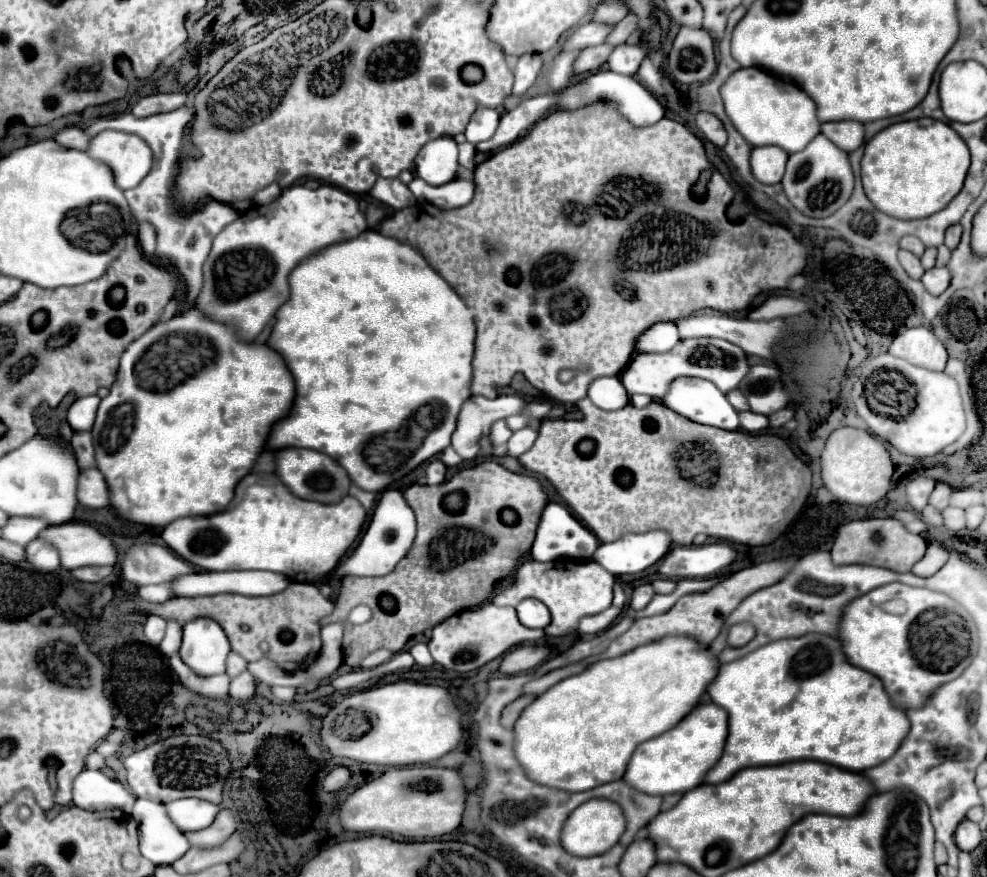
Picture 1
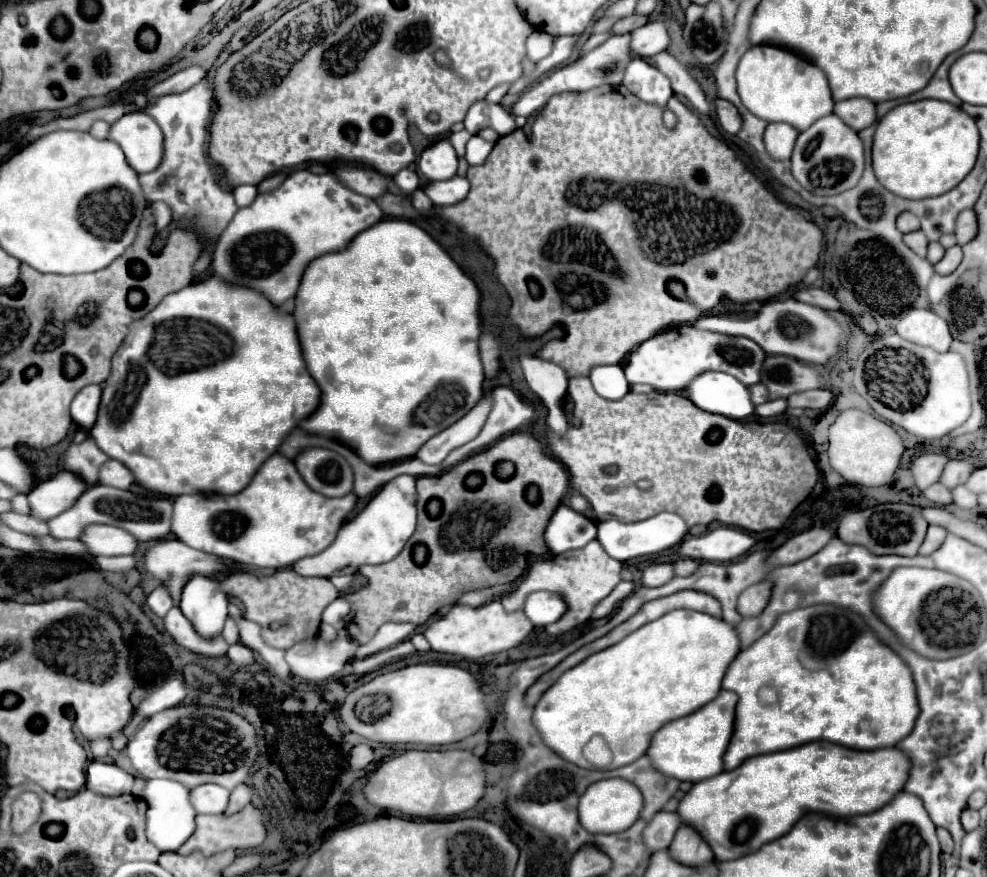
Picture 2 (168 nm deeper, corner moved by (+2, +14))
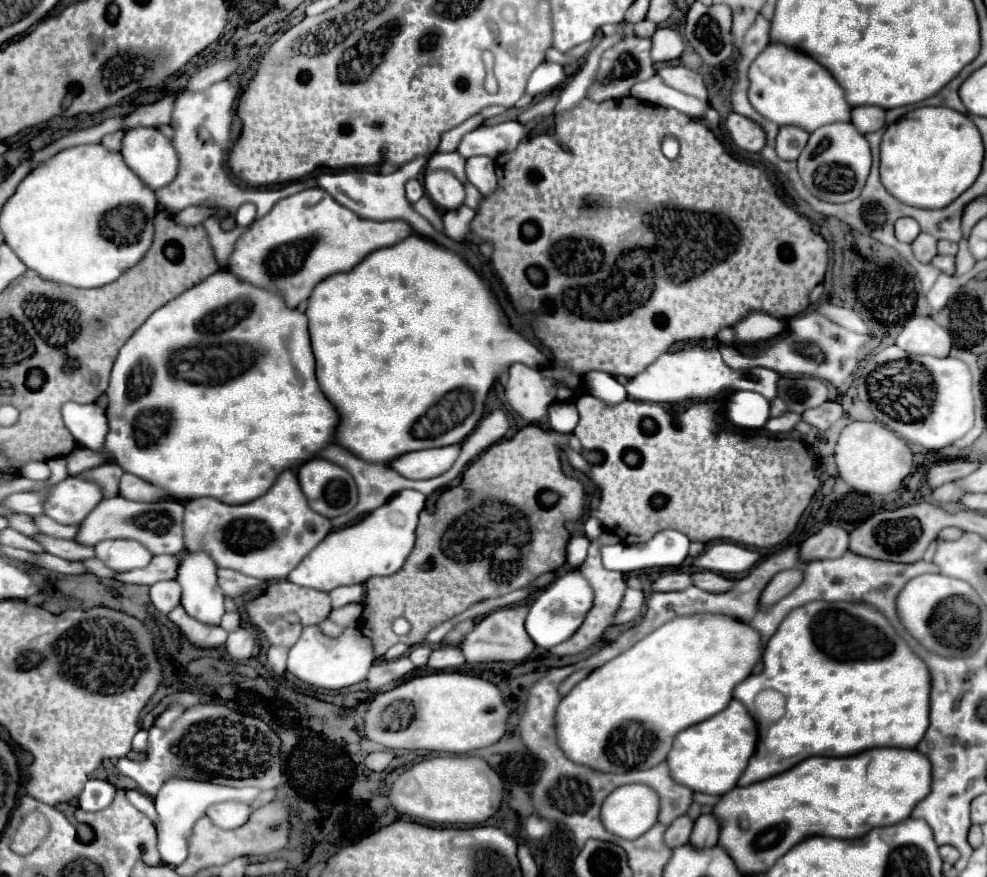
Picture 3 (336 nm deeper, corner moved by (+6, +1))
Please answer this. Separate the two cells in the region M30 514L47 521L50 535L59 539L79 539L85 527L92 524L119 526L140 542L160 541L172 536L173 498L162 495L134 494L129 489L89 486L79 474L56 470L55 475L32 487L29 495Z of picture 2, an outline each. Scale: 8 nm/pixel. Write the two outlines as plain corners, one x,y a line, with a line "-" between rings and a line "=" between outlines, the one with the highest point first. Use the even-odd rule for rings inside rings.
56,470
54,476
35,484
27,495
30,514
43,521
55,518
72,508
88,487
79,474
=
100,483
89,486
69,510
47,521
50,535
59,539
79,539
85,527
92,524
119,526
135,536
140,542
160,541
172,536
173,498
162,495
134,494
129,489
103,486

